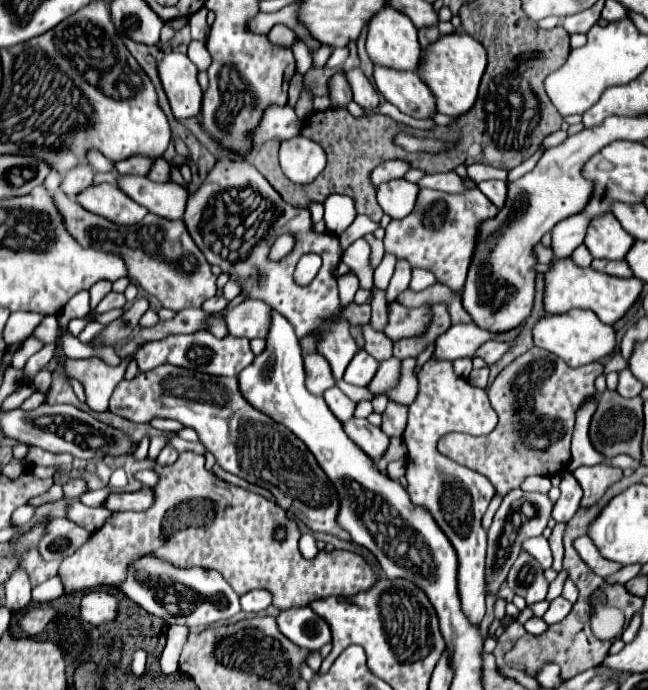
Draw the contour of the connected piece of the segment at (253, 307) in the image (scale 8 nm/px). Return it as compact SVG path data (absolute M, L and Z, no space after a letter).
M244 300L226 314L230 334L246 338L266 338L272 324L272 306L262 300Z

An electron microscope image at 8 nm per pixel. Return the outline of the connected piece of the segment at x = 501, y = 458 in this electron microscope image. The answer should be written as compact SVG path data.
M534 346L512 360L488 390L490 404L500 418L498 426L486 436L446 434L440 438L438 448L458 464L484 474L496 488L496 496L506 496L510 490L520 488L532 474L554 476L570 462L576 408L588 396L596 396L594 380L602 370L600 362L570 368L556 354Z

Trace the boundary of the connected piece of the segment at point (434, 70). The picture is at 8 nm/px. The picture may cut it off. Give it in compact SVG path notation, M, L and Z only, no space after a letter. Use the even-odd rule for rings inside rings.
M450 34L442 36L438 42L428 46L424 72L418 70L422 80L436 92L438 98L438 112L450 116L462 116L472 110L478 98L478 88L482 74L486 70L486 52L480 42L476 42L468 34Z

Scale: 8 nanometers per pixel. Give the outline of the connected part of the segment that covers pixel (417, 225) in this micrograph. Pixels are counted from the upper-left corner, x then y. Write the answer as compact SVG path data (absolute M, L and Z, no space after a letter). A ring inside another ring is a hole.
M422 188L414 210L402 218L392 220L386 226L384 252L394 254L396 260L410 262L412 268L430 270L438 282L452 290L462 290L468 264L472 260L472 244L476 240L476 224L484 218L492 218L498 212L494 204L478 190L464 194L446 194L430 188Z

